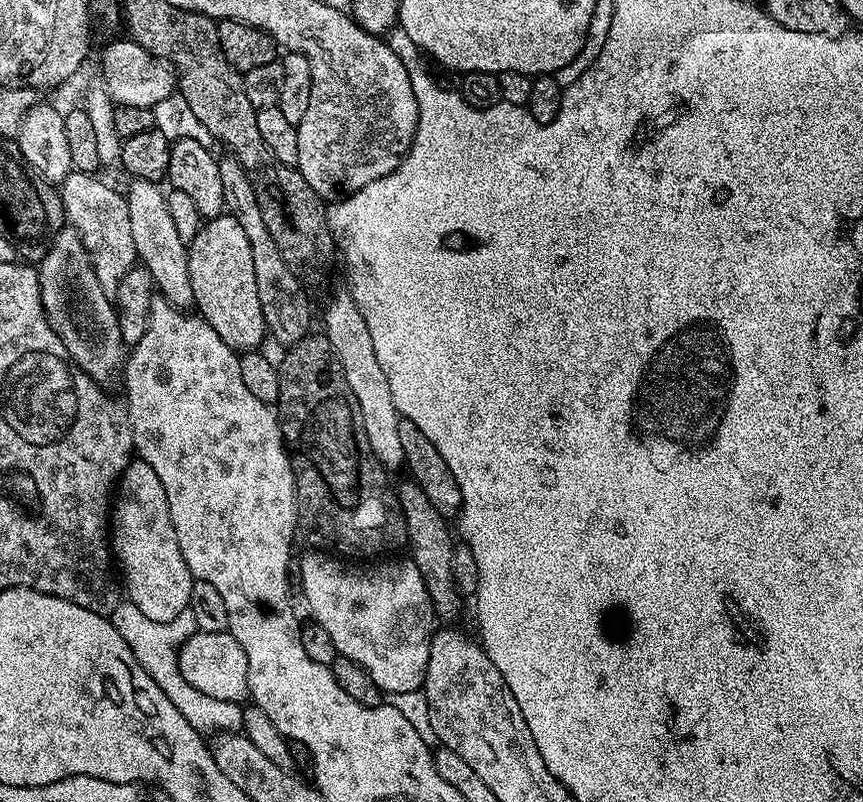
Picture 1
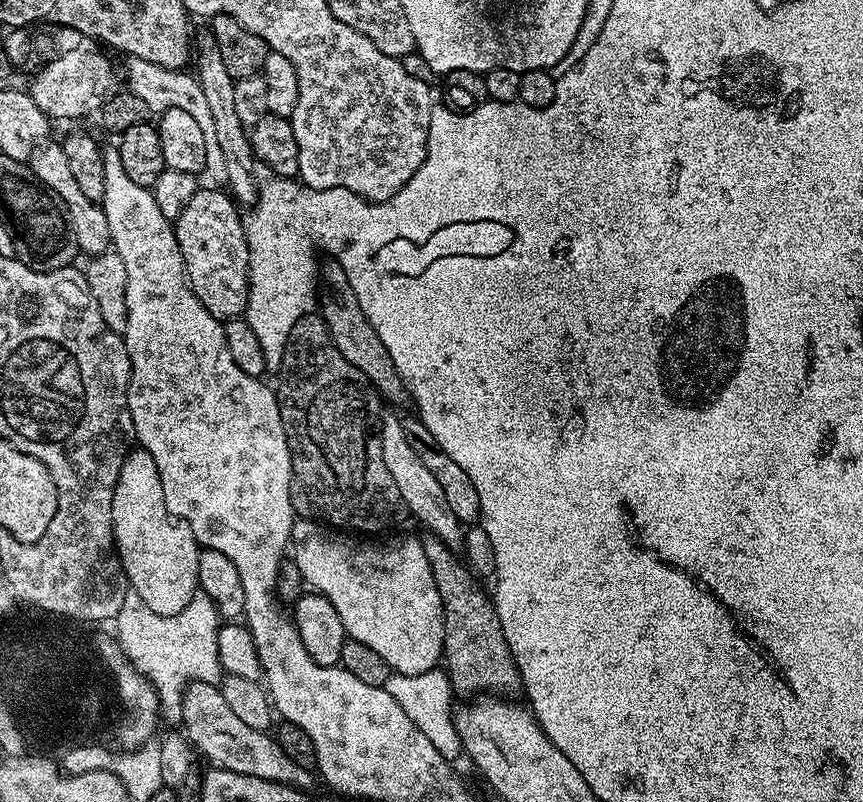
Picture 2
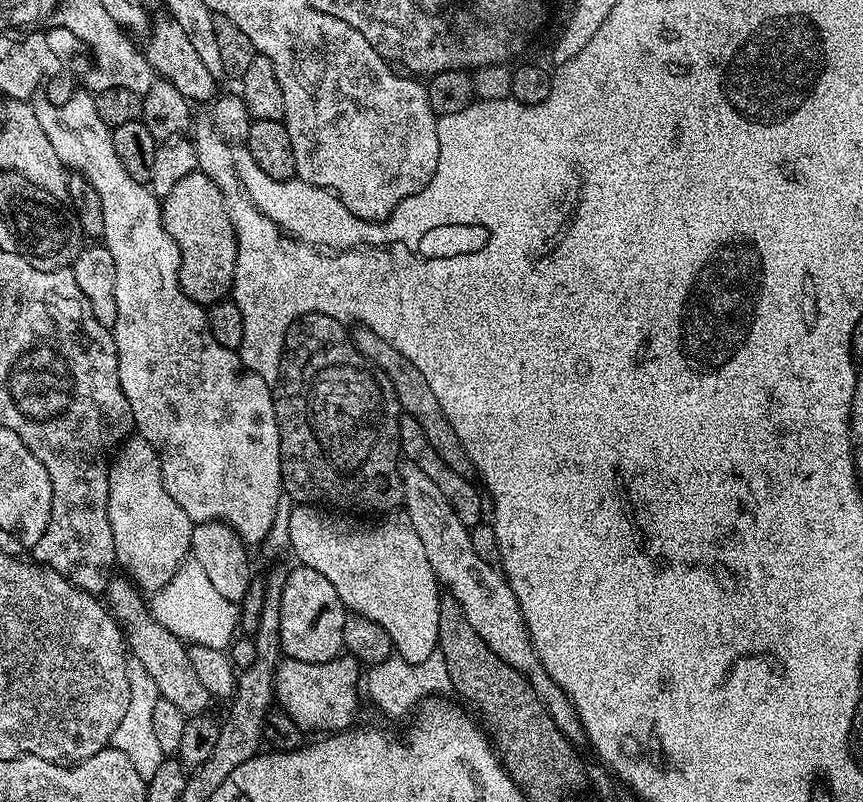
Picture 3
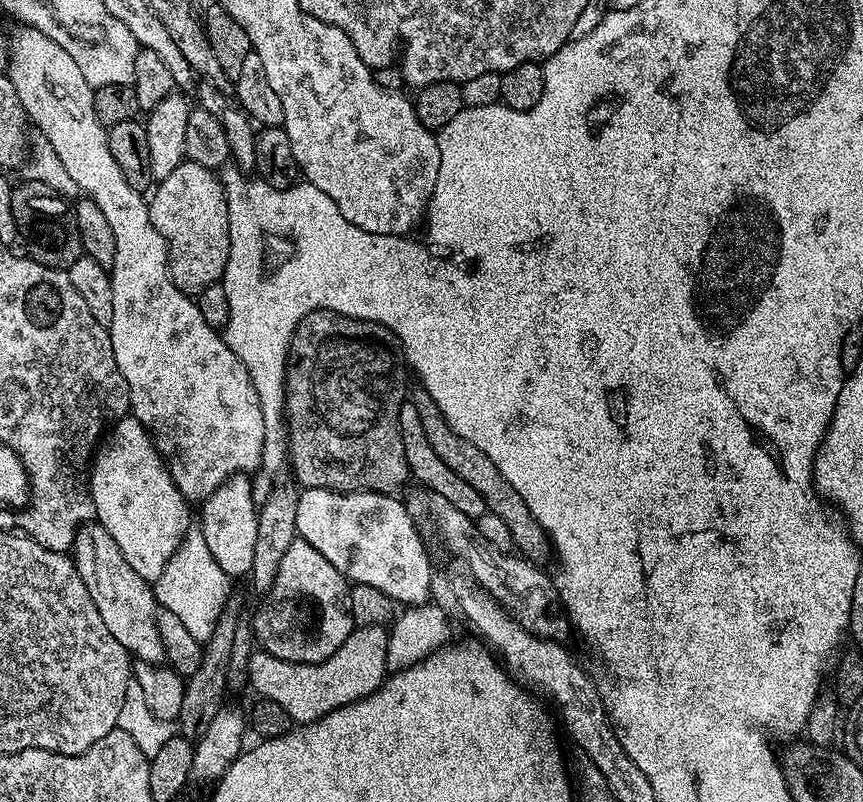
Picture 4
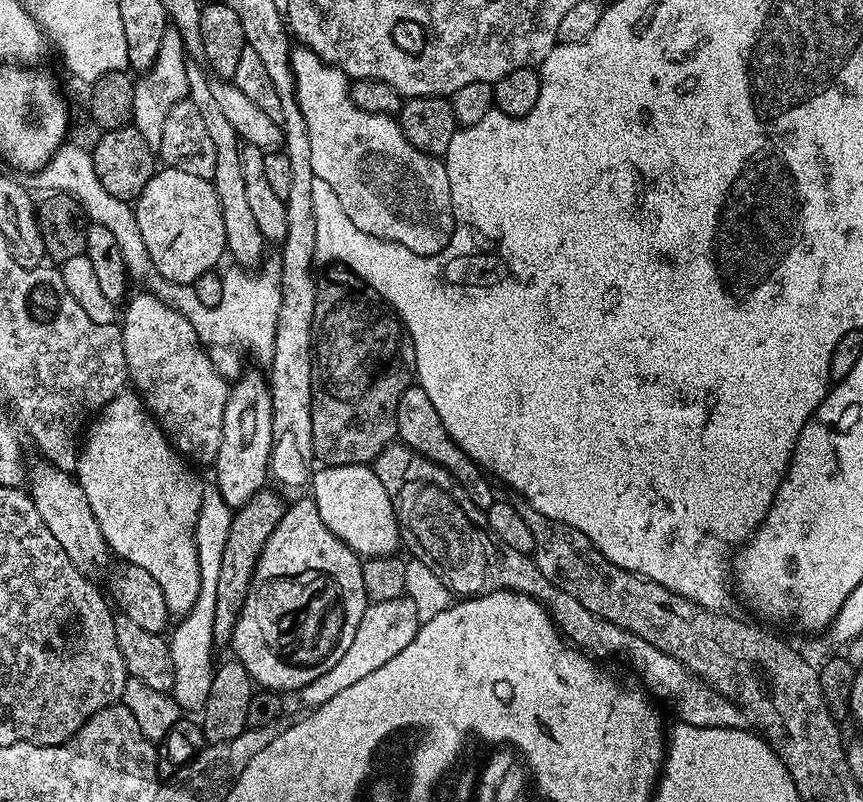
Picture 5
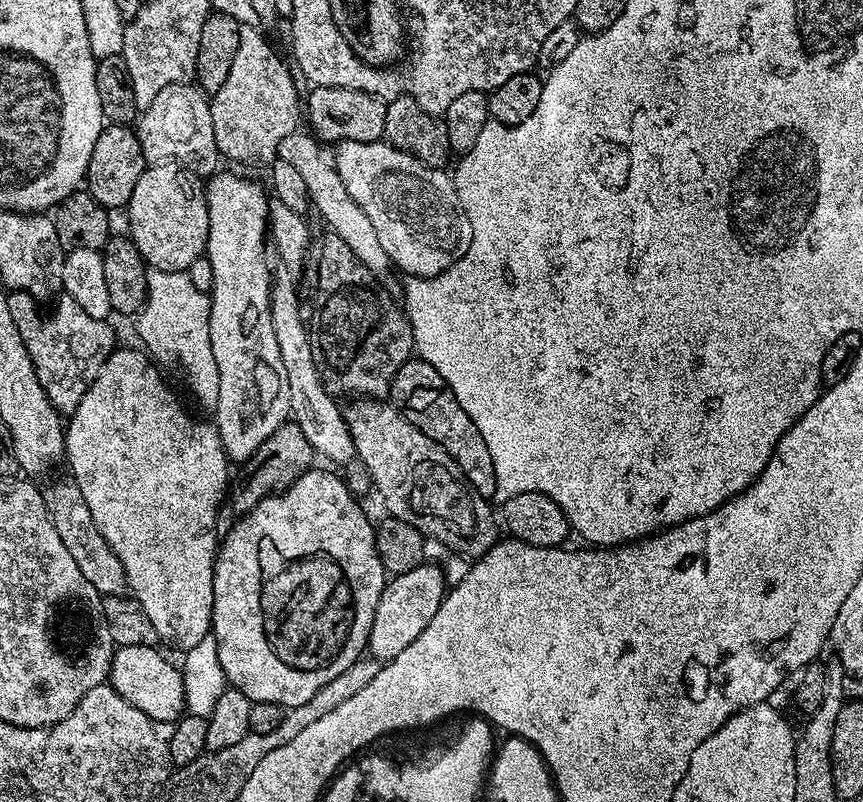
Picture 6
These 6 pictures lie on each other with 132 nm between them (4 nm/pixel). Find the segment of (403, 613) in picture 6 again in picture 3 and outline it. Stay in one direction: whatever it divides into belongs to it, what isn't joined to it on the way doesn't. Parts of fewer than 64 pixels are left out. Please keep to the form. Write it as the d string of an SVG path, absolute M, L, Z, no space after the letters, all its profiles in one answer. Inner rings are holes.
M341 654L326 663L306 663L285 657L276 668L275 701L294 718L301 731L345 731L355 723L353 720L358 706L359 678L361 681L362 665L355 656Z

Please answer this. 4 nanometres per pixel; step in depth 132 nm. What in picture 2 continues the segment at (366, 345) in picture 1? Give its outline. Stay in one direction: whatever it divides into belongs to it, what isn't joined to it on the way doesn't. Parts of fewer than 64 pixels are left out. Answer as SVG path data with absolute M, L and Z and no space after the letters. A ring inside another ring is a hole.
M398 415L388 416L378 424L378 435L382 446L382 462L386 462L386 470L390 470L390 478L398 485L398 494L402 494L407 515L416 516L416 520L425 529L425 533L437 536L446 545L456 546L464 539L465 529L458 518L454 518L454 510L446 503L446 494L442 494L442 486L430 474L429 468L414 454L410 442L406 438L403 419Z

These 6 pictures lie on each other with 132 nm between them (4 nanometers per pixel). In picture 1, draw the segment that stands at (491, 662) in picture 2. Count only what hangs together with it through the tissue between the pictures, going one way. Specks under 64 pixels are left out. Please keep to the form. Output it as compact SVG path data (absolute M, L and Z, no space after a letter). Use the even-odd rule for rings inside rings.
M404 478L401 484L395 485L396 497L402 506L402 514L406 522L408 542L407 551L418 566L418 574L422 574L422 582L426 582L426 590L432 599L433 609L441 621L452 622L460 612L462 593L454 582L454 532L448 529L449 521L430 503L430 498L422 494L422 486L418 486L411 478Z

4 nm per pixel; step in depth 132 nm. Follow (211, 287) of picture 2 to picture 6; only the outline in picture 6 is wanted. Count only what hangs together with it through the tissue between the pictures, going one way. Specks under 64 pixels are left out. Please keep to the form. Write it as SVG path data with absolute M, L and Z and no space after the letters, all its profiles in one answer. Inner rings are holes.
M153 164L145 167L126 209L130 239L145 265L157 272L182 272L194 258L205 255L208 246L208 197L201 177L177 164Z

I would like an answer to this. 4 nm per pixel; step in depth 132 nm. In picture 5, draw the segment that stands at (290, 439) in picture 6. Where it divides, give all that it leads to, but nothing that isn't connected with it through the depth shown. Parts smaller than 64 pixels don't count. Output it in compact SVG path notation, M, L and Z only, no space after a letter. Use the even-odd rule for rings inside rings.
M268 491L256 492L232 514L230 538L226 538L226 550L222 550L222 570L218 574L218 606L214 606L214 638L220 646L231 645L234 626L238 622L238 614L242 614L258 558L270 534L274 534L286 507L278 493Z

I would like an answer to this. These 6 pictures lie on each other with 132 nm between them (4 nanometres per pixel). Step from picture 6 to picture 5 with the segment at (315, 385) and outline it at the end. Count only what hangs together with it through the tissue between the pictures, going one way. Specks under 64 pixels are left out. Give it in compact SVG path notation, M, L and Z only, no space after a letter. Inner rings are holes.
M196 62L189 63L187 68L188 99L202 114L202 122L206 131L214 142L214 174L211 182L218 194L218 206L222 206L222 222L226 222L227 251L237 256L239 263L244 266L253 266L260 260L264 252L266 241L258 230L258 222L254 222L254 213L250 210L246 198L246 178L242 174L242 158L240 150L242 141L235 133L229 120L222 114L221 108L211 93L207 71ZM198 64L198 65L196 65Z

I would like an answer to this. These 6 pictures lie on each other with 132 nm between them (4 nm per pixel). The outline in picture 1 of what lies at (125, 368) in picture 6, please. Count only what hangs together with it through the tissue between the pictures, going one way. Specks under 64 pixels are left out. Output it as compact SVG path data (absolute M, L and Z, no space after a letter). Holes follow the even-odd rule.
M133 458L128 463L114 489L114 503L110 508L110 548L118 561L127 599L146 617L154 622L168 623L190 606L193 579L182 558L174 522L170 522L166 490L158 474L154 474L154 466L142 459Z

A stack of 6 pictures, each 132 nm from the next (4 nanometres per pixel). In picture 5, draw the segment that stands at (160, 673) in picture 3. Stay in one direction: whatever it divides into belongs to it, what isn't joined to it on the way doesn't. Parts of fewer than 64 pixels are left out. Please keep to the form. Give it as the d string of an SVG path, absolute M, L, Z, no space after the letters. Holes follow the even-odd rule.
M47 462L31 465L30 495L38 514L42 514L42 522L46 522L46 530L54 534L58 546L66 550L66 558L78 566L78 570L85 576L95 577L99 568L108 564L110 549L106 538L102 534L102 526L98 526L98 518L94 518L94 510L90 510L90 502L86 502L86 494L82 486L77 484L72 472L63 472L61 468Z

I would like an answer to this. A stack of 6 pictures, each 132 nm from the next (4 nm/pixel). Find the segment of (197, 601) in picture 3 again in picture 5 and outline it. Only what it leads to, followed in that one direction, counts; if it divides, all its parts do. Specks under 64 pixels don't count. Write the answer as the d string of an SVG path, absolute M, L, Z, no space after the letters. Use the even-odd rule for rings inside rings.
M214 486L205 487L202 494L202 506L198 510L198 522L194 530L194 542L198 554L198 570L200 571L200 589L198 602L185 616L179 617L176 629L171 629L172 636L168 640L170 658L174 662L174 686L170 695L176 699L181 710L188 708L203 709L210 694L211 680L214 671L212 664L212 648L216 644L214 638L214 606L218 606L218 574L222 570L222 550L226 550L226 538L230 538L230 522L233 509L226 498Z

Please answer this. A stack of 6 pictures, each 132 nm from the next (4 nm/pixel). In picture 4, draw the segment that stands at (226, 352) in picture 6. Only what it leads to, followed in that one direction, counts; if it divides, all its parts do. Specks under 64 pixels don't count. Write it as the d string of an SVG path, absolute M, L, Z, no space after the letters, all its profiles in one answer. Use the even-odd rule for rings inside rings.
M247 475L231 476L214 494L210 494L199 505L200 520L198 527L206 534L206 544L214 554L214 560L229 578L247 577L254 562L254 542L258 533L258 500L252 497L252 484Z

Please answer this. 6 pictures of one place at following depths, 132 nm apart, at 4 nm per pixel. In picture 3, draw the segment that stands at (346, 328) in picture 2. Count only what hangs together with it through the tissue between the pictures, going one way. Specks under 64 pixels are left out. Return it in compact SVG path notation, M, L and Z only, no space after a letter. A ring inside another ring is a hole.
M353 327L350 339L358 351L372 363L373 369L383 373L387 383L392 385L392 396L395 403L399 404L407 415L412 416L414 422L418 422L418 426L422 426L422 434L426 434L426 438L430 438L430 446L434 446L438 458L442 458L442 462L446 462L446 466L450 466L450 470L471 477L474 472L472 460L465 454L464 447L460 445L459 438L454 434L454 426L450 426L446 414L442 414L442 406L438 406L438 398L434 398L434 390L430 390L430 382L426 382L426 378L422 378L418 366L414 366L414 362L410 362L410 358L398 354L398 350L394 350L394 346L390 346L390 342L378 338L378 334L374 334L374 330L369 328Z

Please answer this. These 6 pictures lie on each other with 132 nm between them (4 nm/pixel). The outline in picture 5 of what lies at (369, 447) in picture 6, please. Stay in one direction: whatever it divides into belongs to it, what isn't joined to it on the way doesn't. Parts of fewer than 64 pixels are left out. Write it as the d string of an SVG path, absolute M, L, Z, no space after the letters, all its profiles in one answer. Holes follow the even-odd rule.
M399 442L385 446L376 455L374 467L378 474L378 482L382 482L382 486L386 486L386 494L390 494L390 506L394 506L403 547L405 549L408 547L415 559L424 562L449 588L453 597L485 596L491 592L521 592L527 596L533 596L535 600L547 607L548 615L556 623L561 637L569 645L583 650L592 658L616 656L619 652L625 652L629 662L644 675L645 686L643 687L653 697L656 695L660 700L676 700L676 712L683 723L690 724L693 728L743 729L746 713L739 704L726 699L711 684L704 683L681 660L675 660L670 654L658 650L650 642L625 632L623 628L604 620L601 616L590 614L590 610L586 610L586 606L582 606L578 598L570 598L570 594L566 594L560 588L555 588L542 574L542 570L538 570L536 561L529 553L510 550L506 545L501 544L490 530L487 511L472 501L470 494L445 468L438 466L430 458L418 454L409 444Z

